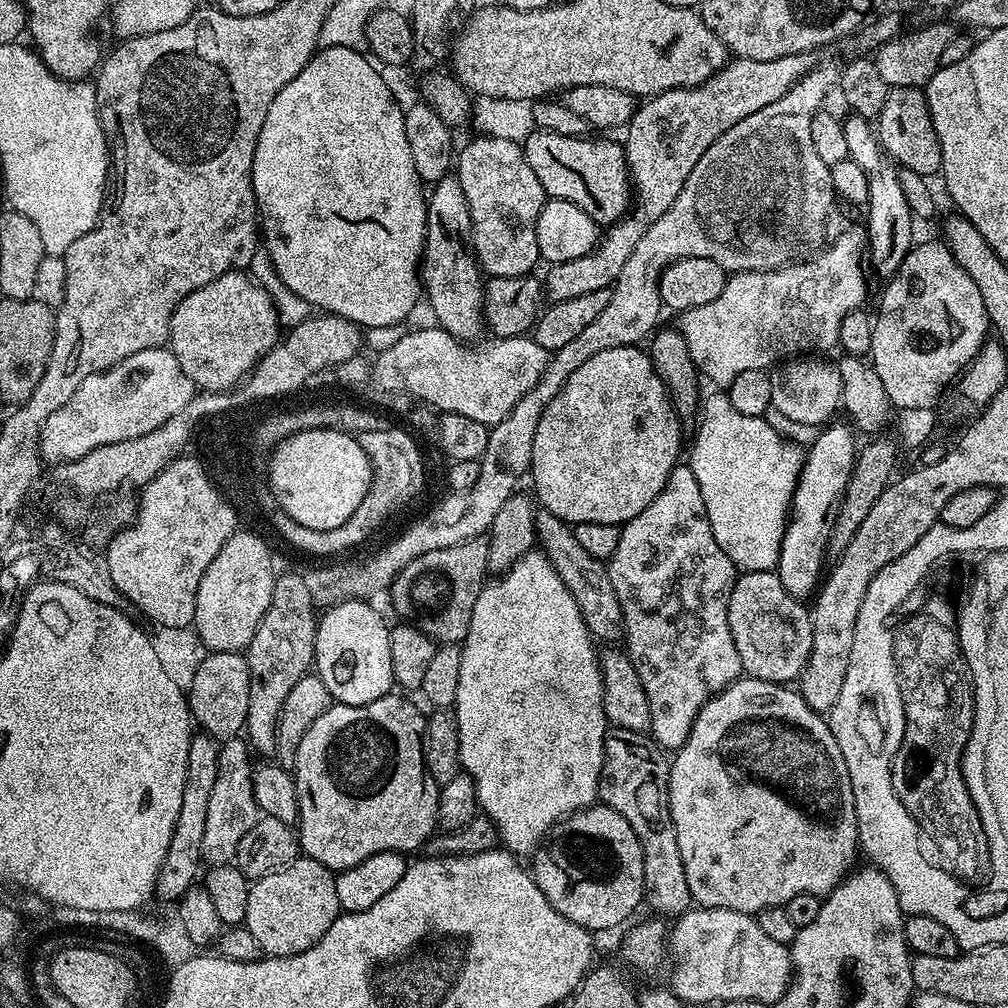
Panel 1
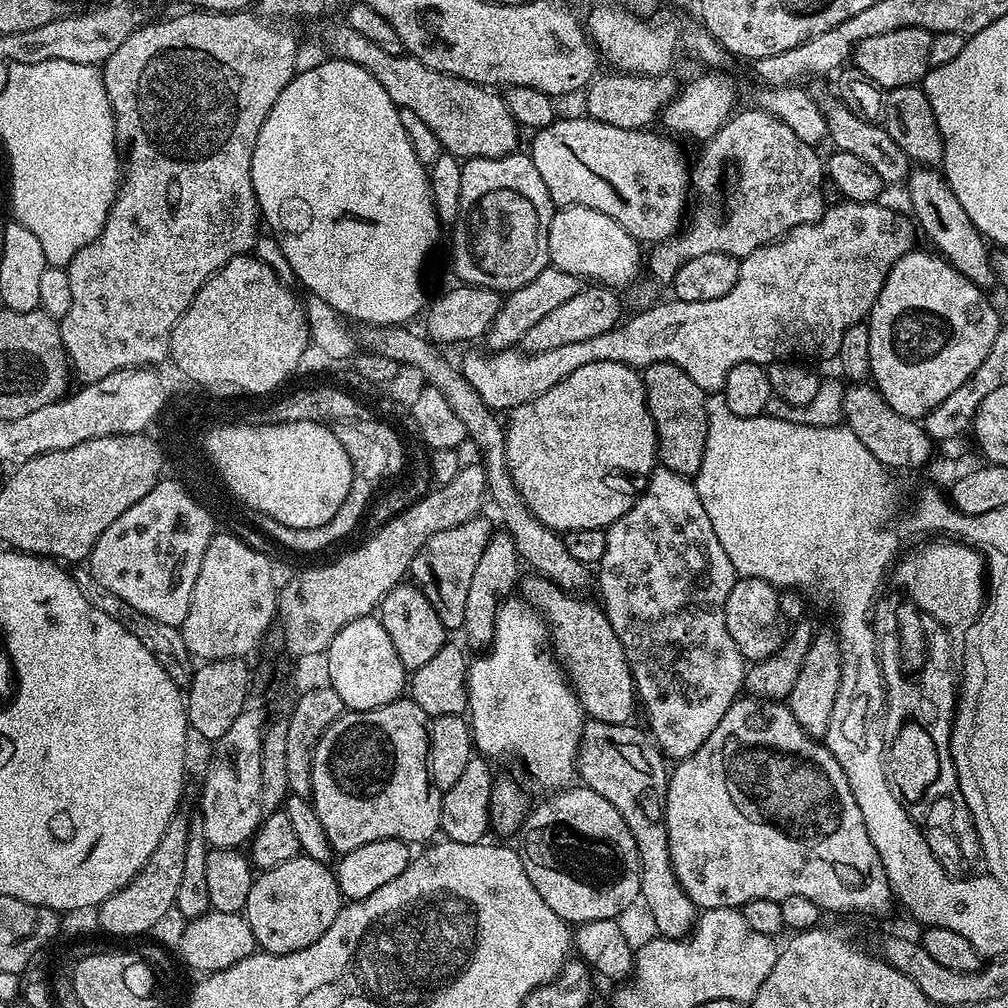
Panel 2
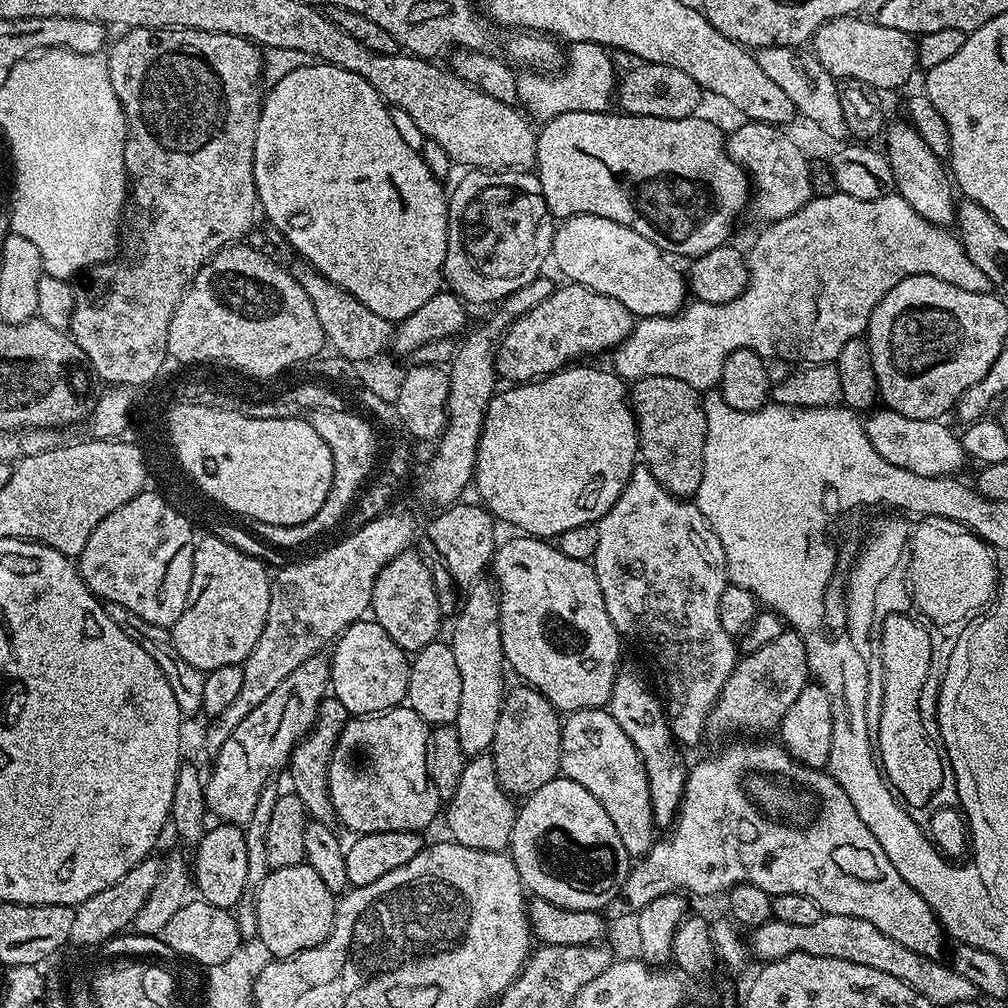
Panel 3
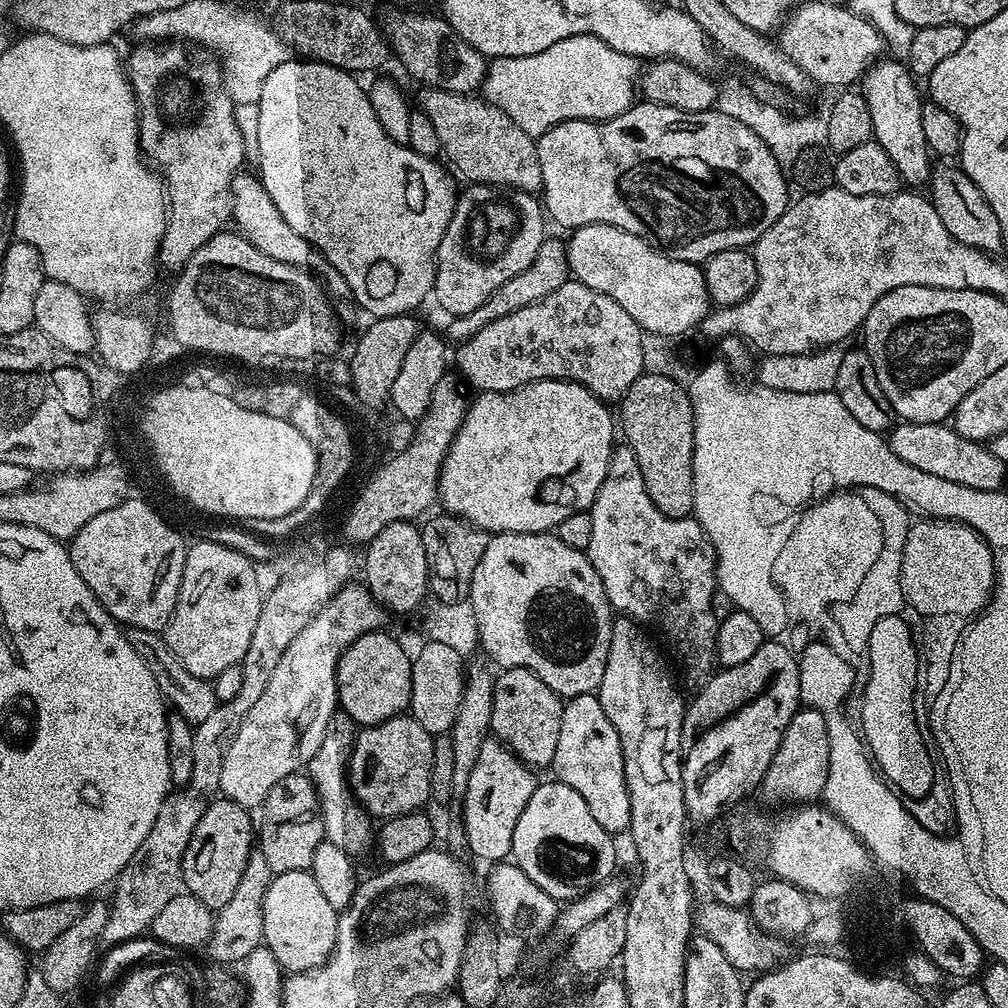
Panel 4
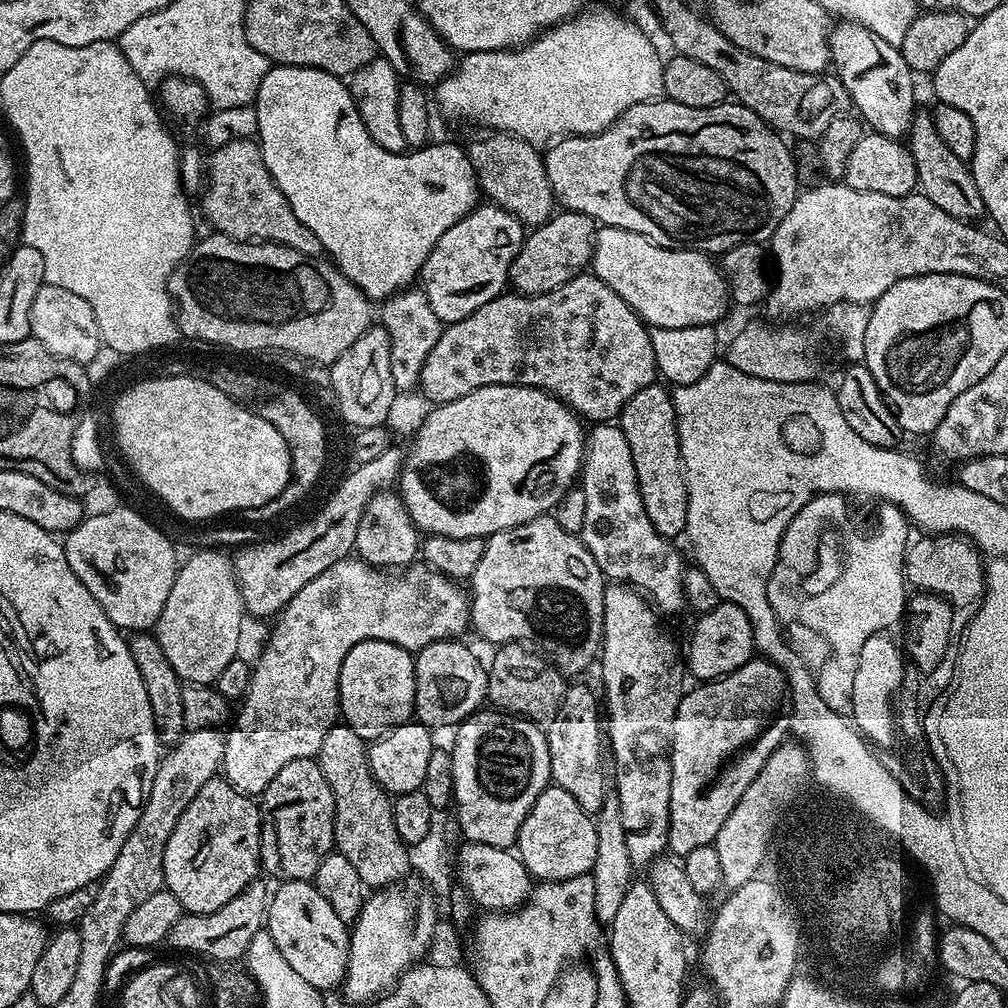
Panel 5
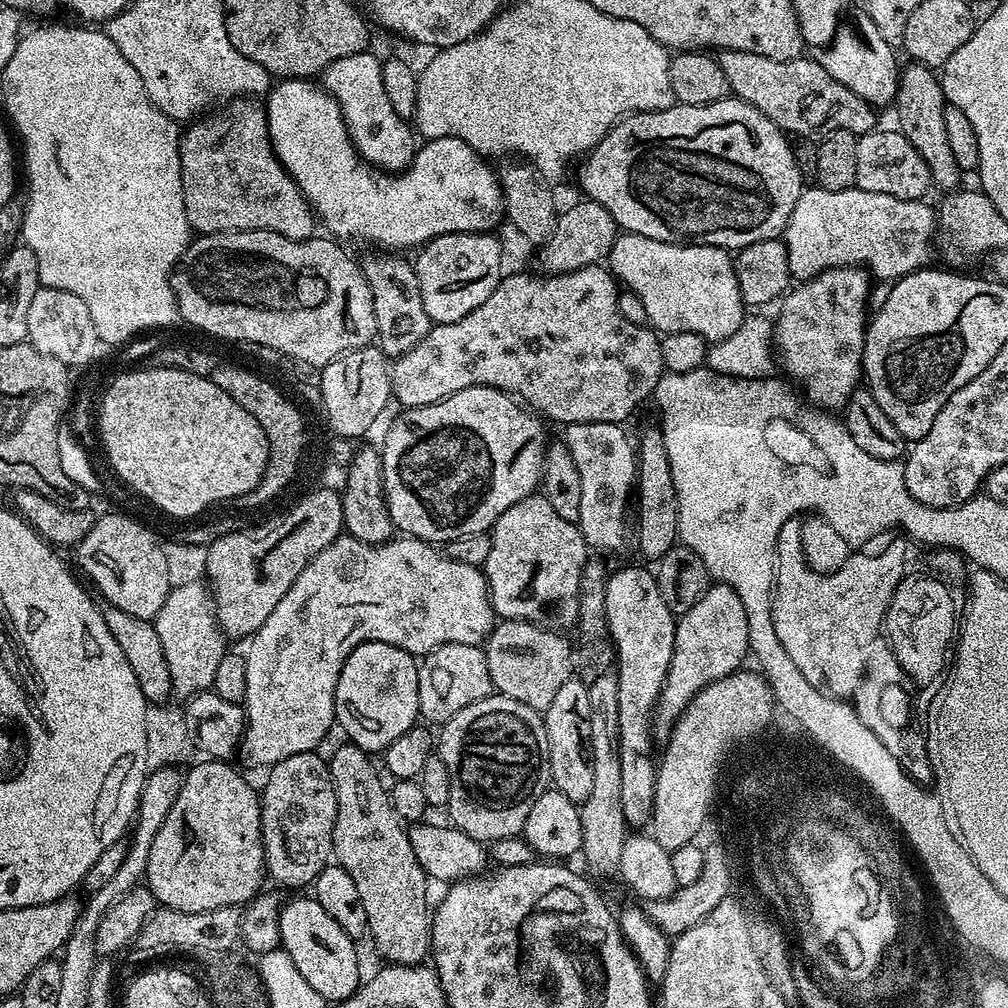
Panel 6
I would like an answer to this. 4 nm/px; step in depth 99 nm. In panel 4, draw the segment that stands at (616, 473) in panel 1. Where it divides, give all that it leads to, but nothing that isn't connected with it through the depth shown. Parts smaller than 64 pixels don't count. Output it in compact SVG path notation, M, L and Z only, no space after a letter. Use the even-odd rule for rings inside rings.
M539 380L516 388L512 392L482 392L468 405L468 413L452 440L450 450L440 466L438 500L445 513L457 516L475 528L483 528L489 534L497 532L550 532L576 512L588 512L596 500L598 490L608 473L612 461L612 449L618 444L618 424L607 403L598 399L591 390L573 380Z

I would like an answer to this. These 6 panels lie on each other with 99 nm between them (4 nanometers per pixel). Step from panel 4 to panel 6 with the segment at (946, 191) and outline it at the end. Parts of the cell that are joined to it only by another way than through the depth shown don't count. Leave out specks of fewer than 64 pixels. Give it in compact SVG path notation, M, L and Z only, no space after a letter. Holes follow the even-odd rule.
M915 62L909 63L901 71L900 85L896 87L896 98L894 109L896 108L896 120L898 130L908 141L918 154L926 161L926 166L930 166L932 183L938 189L956 190L961 187L960 176L962 169L958 166L953 152L950 151L950 141L946 135L946 114L944 113L945 98L944 91L940 85L939 75L933 69Z

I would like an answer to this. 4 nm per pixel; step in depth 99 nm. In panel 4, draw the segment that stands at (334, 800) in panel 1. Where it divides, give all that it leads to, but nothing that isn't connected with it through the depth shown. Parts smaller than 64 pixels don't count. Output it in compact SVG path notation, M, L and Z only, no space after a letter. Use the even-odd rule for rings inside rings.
M408 714L392 716L386 722L370 724L357 731L352 757L348 759L348 784L352 787L357 802L369 816L373 818L401 816L407 812L419 812L425 807L424 803L429 803L432 794L430 774L433 743L433 733L422 730L422 726L418 726L418 722Z

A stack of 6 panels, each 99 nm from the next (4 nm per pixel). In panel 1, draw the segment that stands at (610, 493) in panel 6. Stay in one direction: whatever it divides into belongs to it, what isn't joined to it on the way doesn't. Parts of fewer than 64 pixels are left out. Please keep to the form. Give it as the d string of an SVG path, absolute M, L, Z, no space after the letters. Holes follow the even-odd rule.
M680 462L670 470L670 478L666 478L666 486L662 486L658 498L654 498L654 502L650 502L650 506L646 506L646 510L642 510L642 514L634 514L634 518L630 518L622 525L618 547L614 549L614 554L606 563L610 580L614 584L614 591L618 596L618 603L624 615L622 640L624 644L628 643L626 645L627 654L632 660L638 678L642 678L642 690L646 690L646 698L650 702L650 720L652 722L650 735L661 749L675 750L686 742L703 704L711 696L717 696L721 690L733 684L735 680L741 679L744 671L742 661L734 646L734 638L731 637L730 623L727 617L727 603L730 600L731 587L738 570L732 565L730 558L722 550L722 546L718 546L717 540L714 539L714 530L710 530L710 518L706 514L706 502L702 502L702 490L698 487L698 478L694 478L694 470L691 466Z

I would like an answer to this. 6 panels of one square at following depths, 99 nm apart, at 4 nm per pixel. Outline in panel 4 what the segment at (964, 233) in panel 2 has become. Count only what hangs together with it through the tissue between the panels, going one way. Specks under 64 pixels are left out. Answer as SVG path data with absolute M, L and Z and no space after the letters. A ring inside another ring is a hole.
M893 58L881 59L862 77L866 106L870 106L872 140L890 154L890 162L894 162L901 181L908 186L927 185L934 167L934 156L928 150L926 134L922 131L922 97L915 83L917 81L907 67Z

